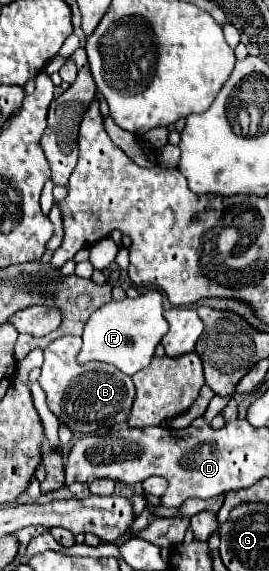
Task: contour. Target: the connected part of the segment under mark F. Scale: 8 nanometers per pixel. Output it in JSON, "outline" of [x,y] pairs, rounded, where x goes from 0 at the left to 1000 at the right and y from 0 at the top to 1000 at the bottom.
{"outline":[[[550,508],[506,522],[461,522],[446,529],[416,525],[387,532],[372,543],[342,546],[342,553],[320,564],[312,585],[305,585],[305,613],[290,620],[290,634],[401,634],[424,637],[439,648],[461,655],[498,655],[513,648],[535,648],[565,623],[572,609],[602,595],[602,588],[625,581],[632,567],[610,557],[610,539],[602,539],[602,515],[587,508]]]}

